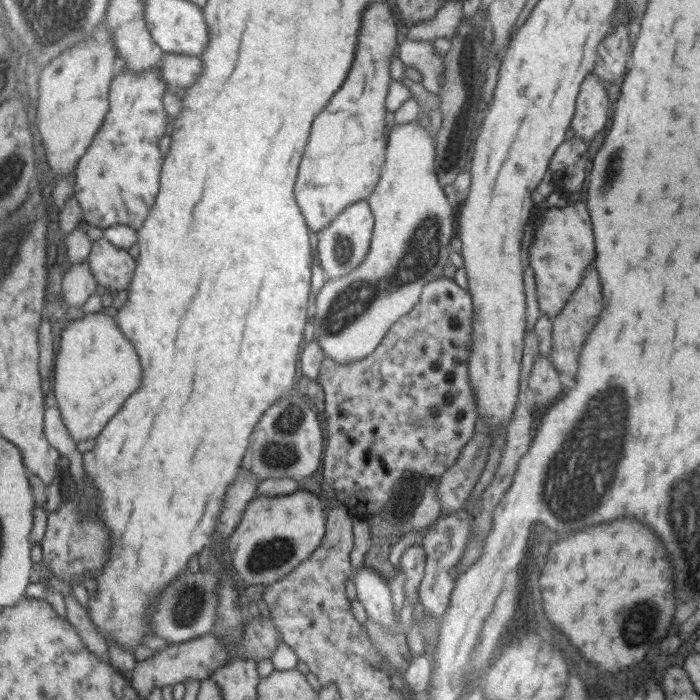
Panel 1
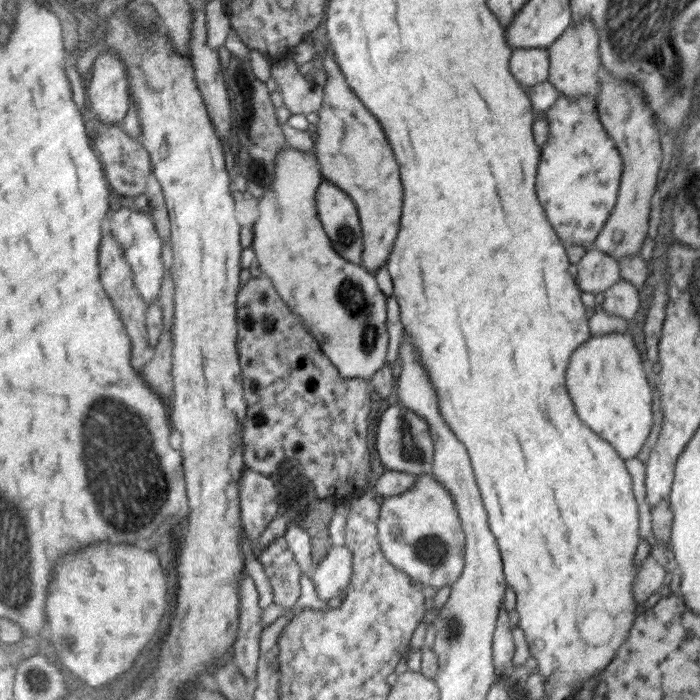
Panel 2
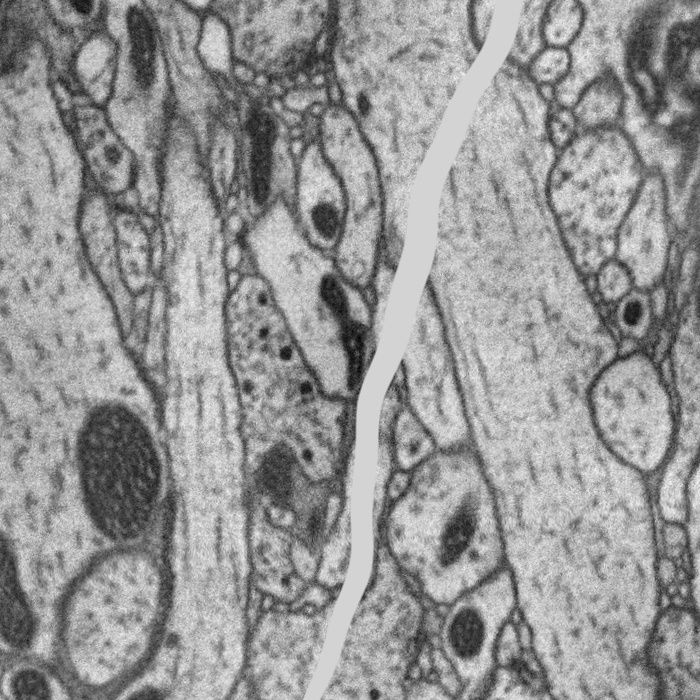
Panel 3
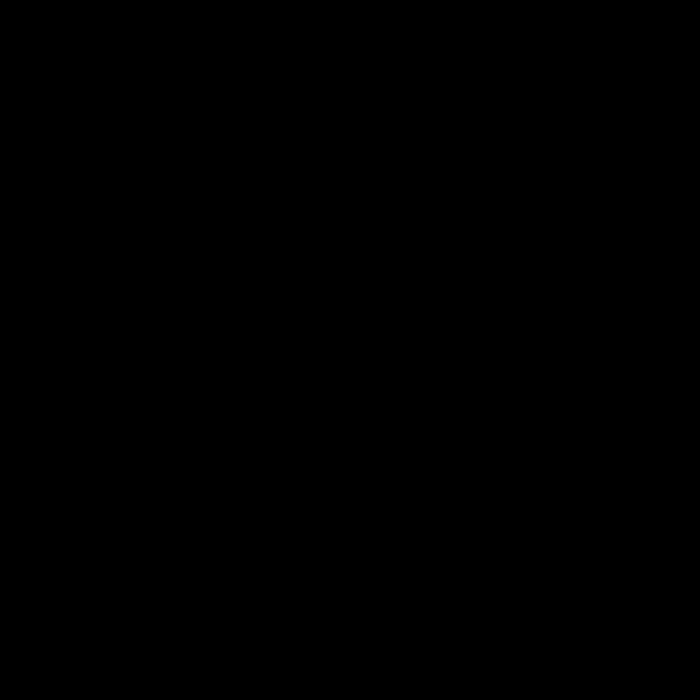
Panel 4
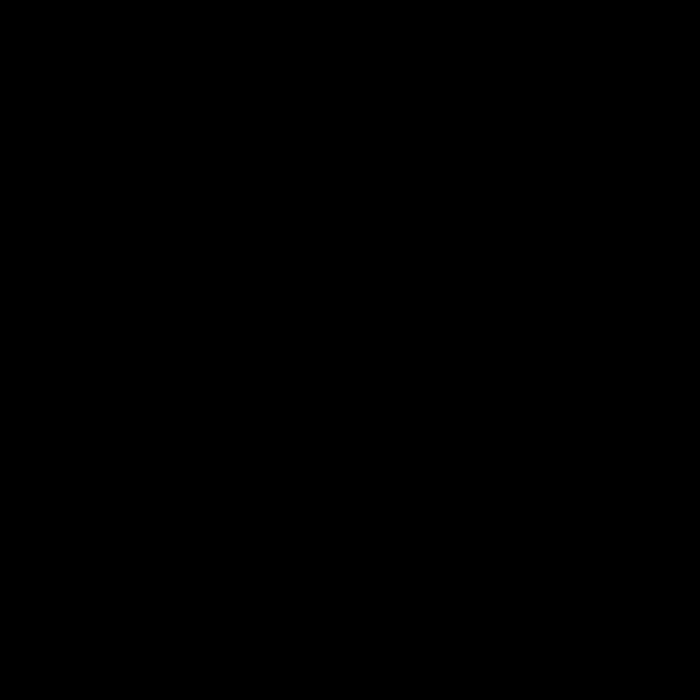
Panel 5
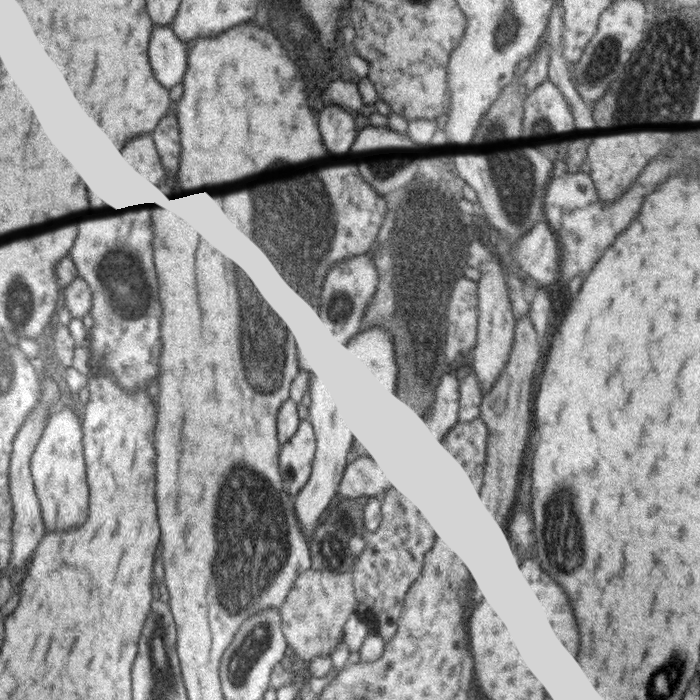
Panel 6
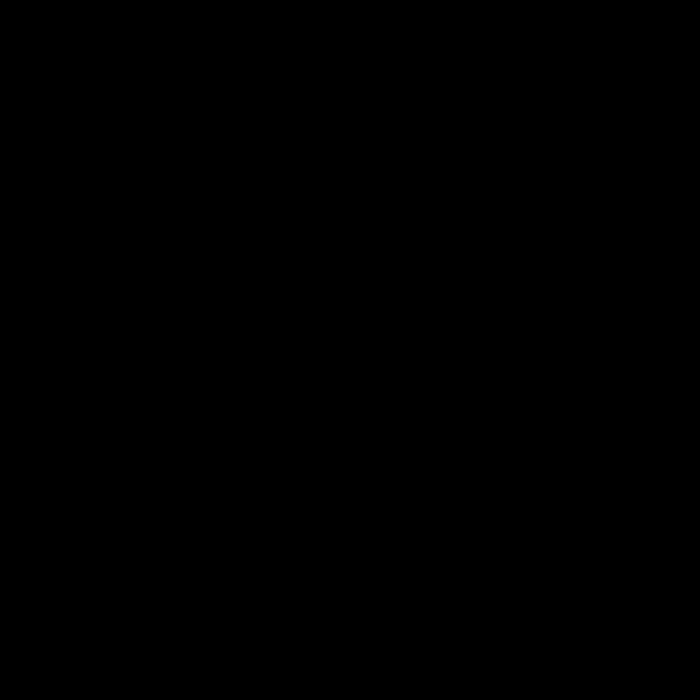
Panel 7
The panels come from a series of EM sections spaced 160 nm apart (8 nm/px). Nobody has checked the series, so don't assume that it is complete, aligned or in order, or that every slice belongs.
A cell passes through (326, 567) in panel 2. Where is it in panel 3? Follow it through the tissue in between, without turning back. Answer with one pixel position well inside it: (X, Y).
(339, 562)

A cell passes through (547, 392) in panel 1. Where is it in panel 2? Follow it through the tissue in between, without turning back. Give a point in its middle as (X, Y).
(160, 373)

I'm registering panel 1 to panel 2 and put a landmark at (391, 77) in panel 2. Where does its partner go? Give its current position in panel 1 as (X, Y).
(308, 77)

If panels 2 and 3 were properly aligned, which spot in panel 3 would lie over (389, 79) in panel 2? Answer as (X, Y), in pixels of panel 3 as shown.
(381, 77)

